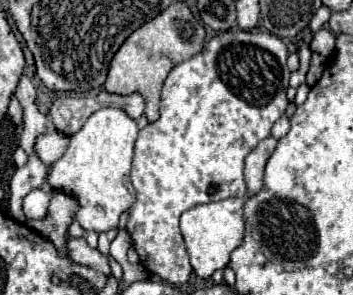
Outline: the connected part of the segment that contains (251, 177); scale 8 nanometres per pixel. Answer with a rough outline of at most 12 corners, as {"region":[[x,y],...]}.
{"region":[[266,137],[246,157],[248,193],[258,193],[264,185],[264,167],[276,139]]}

